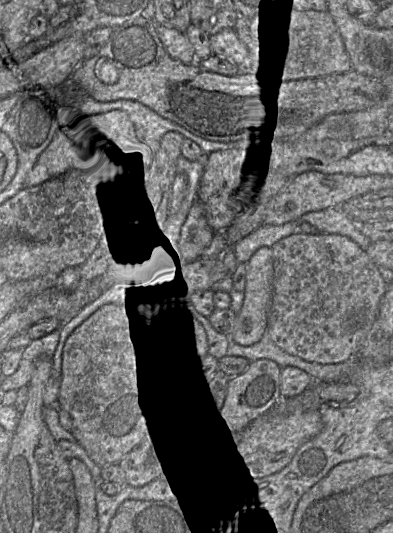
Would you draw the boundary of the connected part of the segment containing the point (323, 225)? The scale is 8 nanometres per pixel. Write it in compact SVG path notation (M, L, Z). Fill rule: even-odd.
M340 206L305 213L305 220L315 227L318 233L339 234L357 243L364 251L371 240L360 231L360 224L347 216Z

